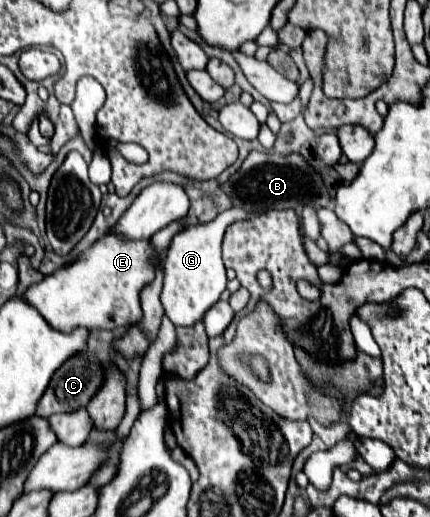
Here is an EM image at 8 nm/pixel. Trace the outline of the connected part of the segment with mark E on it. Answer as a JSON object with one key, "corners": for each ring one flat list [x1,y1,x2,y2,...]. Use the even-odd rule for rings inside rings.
{"corners":[[103,236,87,252,83,252,73,264,55,270,39,284,33,284,23,300,31,304,41,316,59,332,73,332,75,328,115,330,133,326,141,320,139,290,155,278,149,264,149,242,119,240,117,236]]}

